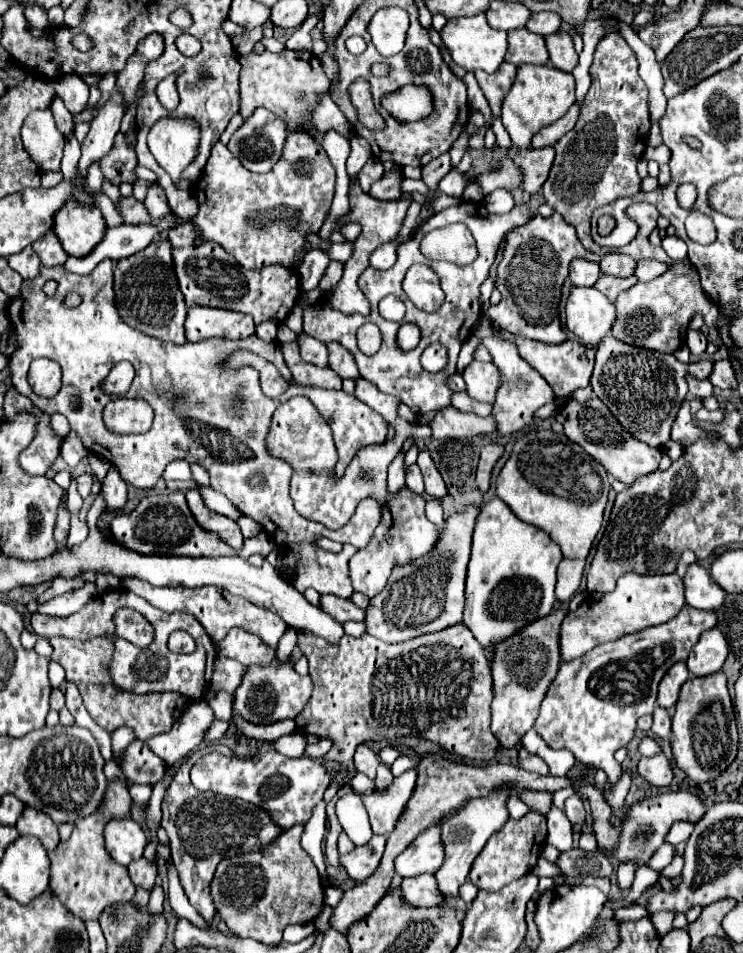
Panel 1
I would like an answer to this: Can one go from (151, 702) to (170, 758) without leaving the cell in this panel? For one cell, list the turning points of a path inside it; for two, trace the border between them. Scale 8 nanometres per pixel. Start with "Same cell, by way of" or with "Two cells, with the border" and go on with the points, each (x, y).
Two cells, with the border (146, 742), (152, 739), (152, 737), (156, 737), (156, 735), (169, 733), (174, 728), (174, 723), (189, 709), (191, 700)

